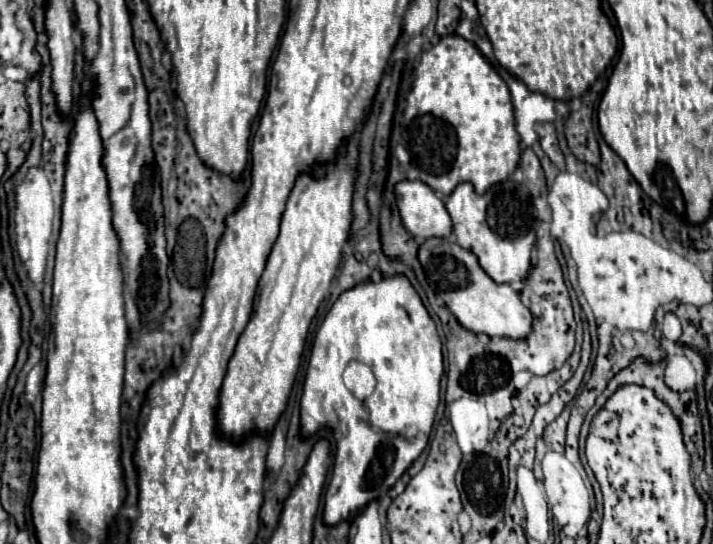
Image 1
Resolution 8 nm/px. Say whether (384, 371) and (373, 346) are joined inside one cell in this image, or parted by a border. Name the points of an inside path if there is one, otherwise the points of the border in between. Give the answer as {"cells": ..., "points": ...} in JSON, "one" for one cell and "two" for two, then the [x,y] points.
{"cells":"one","points":[[378,358]]}

